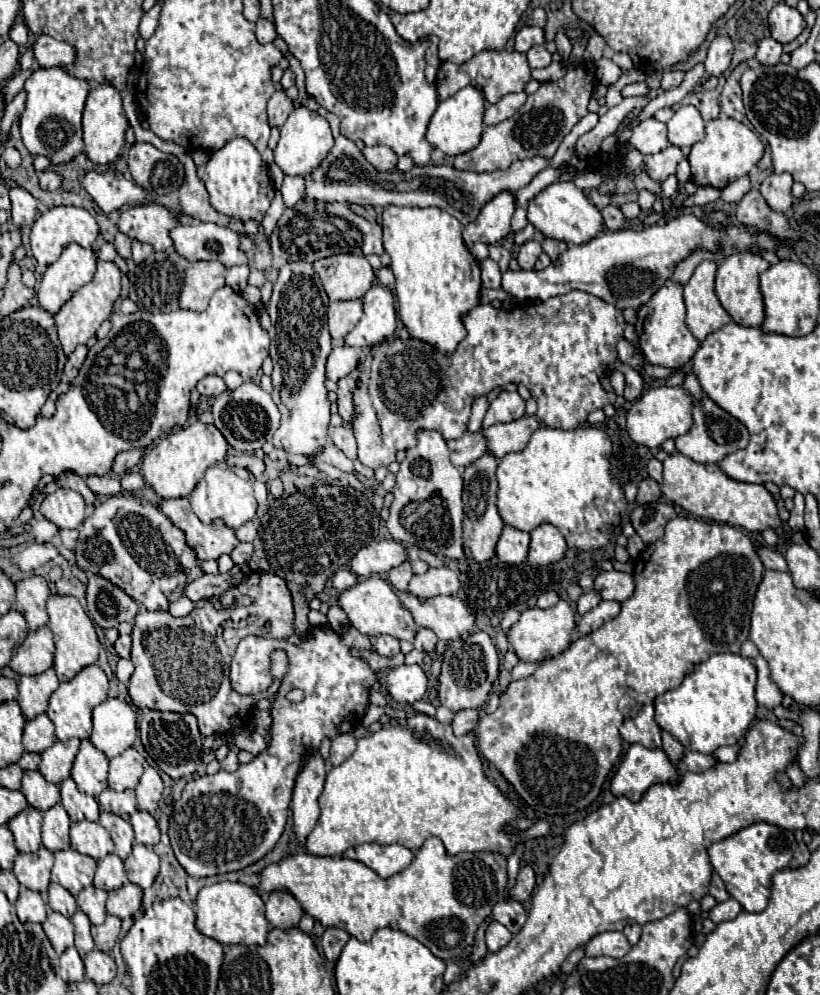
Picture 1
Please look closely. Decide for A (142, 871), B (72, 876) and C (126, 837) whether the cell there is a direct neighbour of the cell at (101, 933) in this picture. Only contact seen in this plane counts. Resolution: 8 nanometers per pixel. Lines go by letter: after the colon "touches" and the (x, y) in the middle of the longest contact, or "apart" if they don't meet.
A: apart
B: apart
C: apart

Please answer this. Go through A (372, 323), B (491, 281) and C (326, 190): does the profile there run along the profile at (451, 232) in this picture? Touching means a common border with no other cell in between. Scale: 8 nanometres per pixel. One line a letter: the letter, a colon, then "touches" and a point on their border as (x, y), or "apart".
A: touches (396, 308)
B: touches (480, 273)
C: touches (426, 207)

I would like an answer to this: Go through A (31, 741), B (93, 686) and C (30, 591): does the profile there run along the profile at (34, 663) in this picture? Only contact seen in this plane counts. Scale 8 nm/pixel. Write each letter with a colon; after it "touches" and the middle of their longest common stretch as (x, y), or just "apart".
A: apart
B: apart
C: touches (38, 628)

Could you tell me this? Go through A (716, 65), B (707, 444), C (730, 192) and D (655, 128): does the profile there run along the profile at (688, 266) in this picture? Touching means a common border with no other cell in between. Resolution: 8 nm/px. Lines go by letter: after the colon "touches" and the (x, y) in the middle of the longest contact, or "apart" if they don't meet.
A: apart
B: apart
C: apart
D: apart

